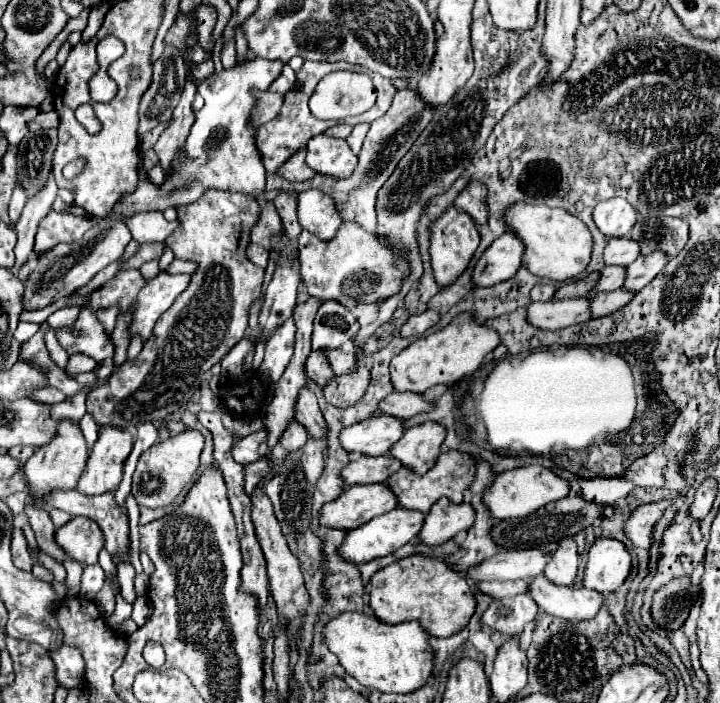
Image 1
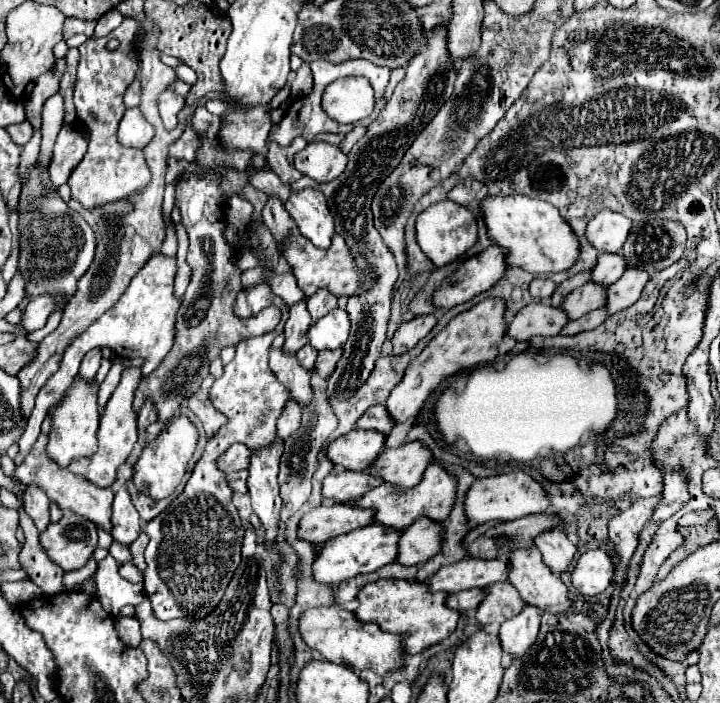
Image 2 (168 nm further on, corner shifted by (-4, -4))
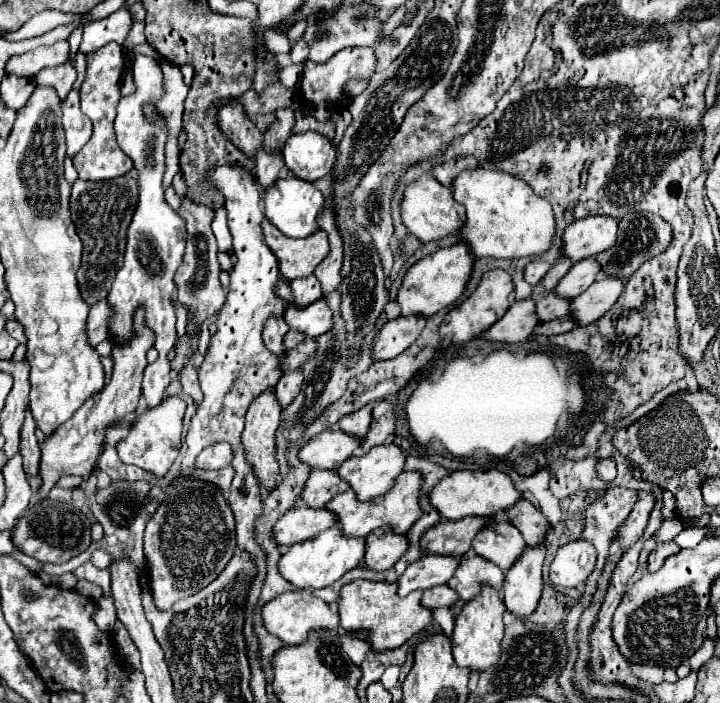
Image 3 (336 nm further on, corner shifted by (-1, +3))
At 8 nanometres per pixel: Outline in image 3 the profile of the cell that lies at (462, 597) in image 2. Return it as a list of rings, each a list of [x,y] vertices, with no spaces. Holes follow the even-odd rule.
[[[434,586],[434,588],[430,588],[430,590],[426,590],[424,592],[424,596],[422,596],[422,604],[426,606],[426,608],[450,608],[450,606],[454,606],[456,602],[458,602],[460,598],[458,598],[458,594],[454,594],[454,590],[450,590],[450,586]]]

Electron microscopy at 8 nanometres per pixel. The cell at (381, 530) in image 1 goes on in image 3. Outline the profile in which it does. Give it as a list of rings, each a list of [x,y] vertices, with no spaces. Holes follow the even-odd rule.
[[[334,526],[334,528],[320,532],[312,540],[290,546],[288,552],[280,558],[278,568],[280,568],[280,574],[288,582],[292,582],[296,588],[318,590],[318,588],[326,588],[334,584],[346,572],[360,566],[362,554],[366,554],[366,540],[364,538],[342,538],[342,534],[338,534],[338,526]]]

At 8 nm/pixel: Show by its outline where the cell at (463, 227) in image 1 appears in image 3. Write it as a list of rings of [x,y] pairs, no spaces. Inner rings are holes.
[[[422,176],[418,182],[406,188],[402,200],[402,222],[410,234],[414,234],[422,244],[426,244],[458,232],[466,222],[466,210],[454,200],[450,188],[438,184],[432,176]]]

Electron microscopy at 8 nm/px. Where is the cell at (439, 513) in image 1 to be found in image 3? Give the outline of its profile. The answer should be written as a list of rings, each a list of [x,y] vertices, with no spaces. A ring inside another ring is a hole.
[[[374,530],[366,536],[366,566],[372,570],[388,570],[406,554],[406,534],[394,534],[392,530]]]

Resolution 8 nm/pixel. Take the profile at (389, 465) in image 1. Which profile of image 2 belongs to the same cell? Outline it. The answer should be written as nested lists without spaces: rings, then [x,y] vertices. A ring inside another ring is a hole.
[[[333,471],[323,479],[323,499],[331,499],[333,503],[353,503],[357,497],[363,497],[371,489],[371,477],[365,471]]]

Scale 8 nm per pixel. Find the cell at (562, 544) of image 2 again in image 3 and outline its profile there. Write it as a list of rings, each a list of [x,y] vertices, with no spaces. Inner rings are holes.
[[[518,500],[504,514],[522,532],[526,544],[530,546],[538,546],[546,542],[548,534],[554,530],[552,524],[546,520],[546,516],[538,508],[534,508],[528,500]]]

